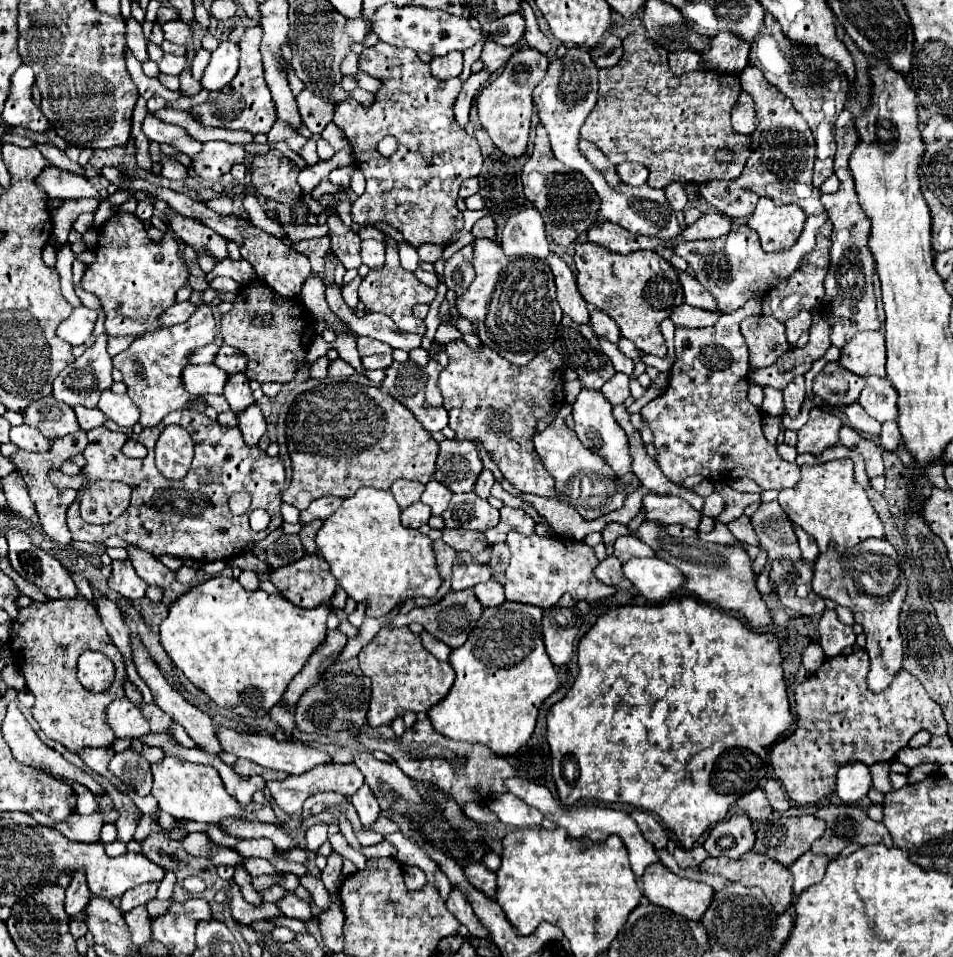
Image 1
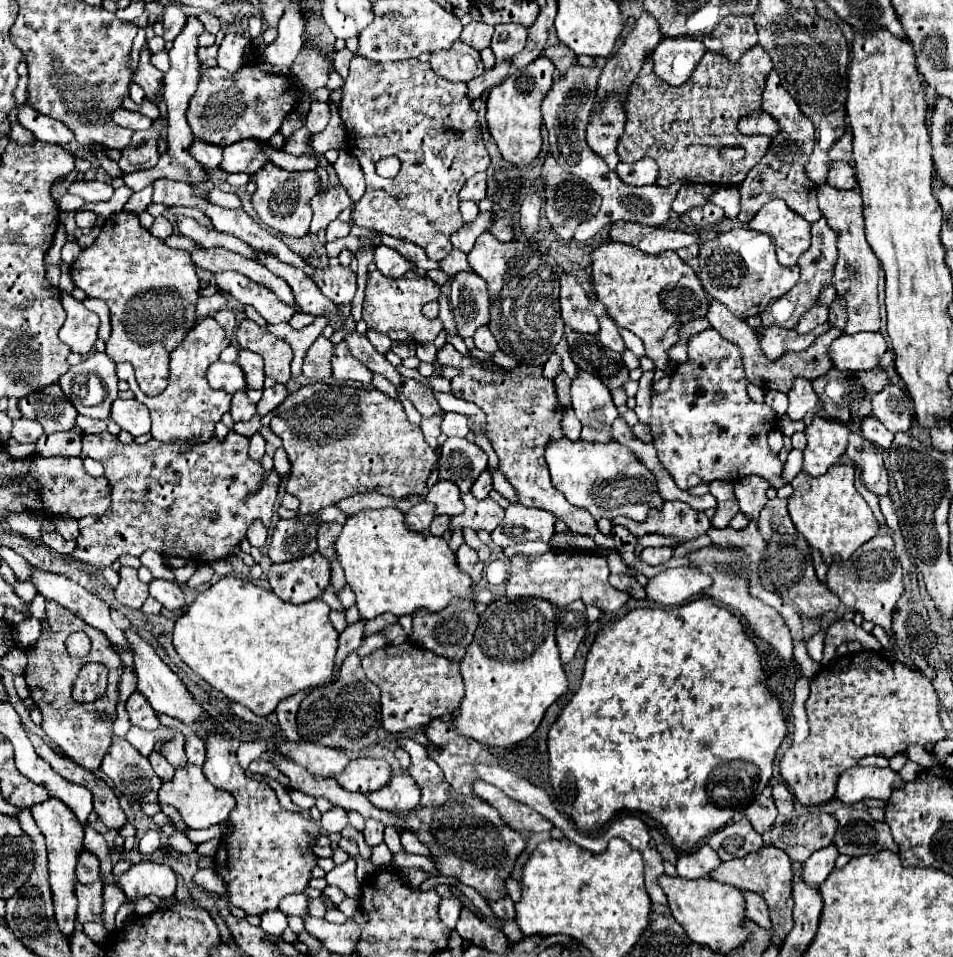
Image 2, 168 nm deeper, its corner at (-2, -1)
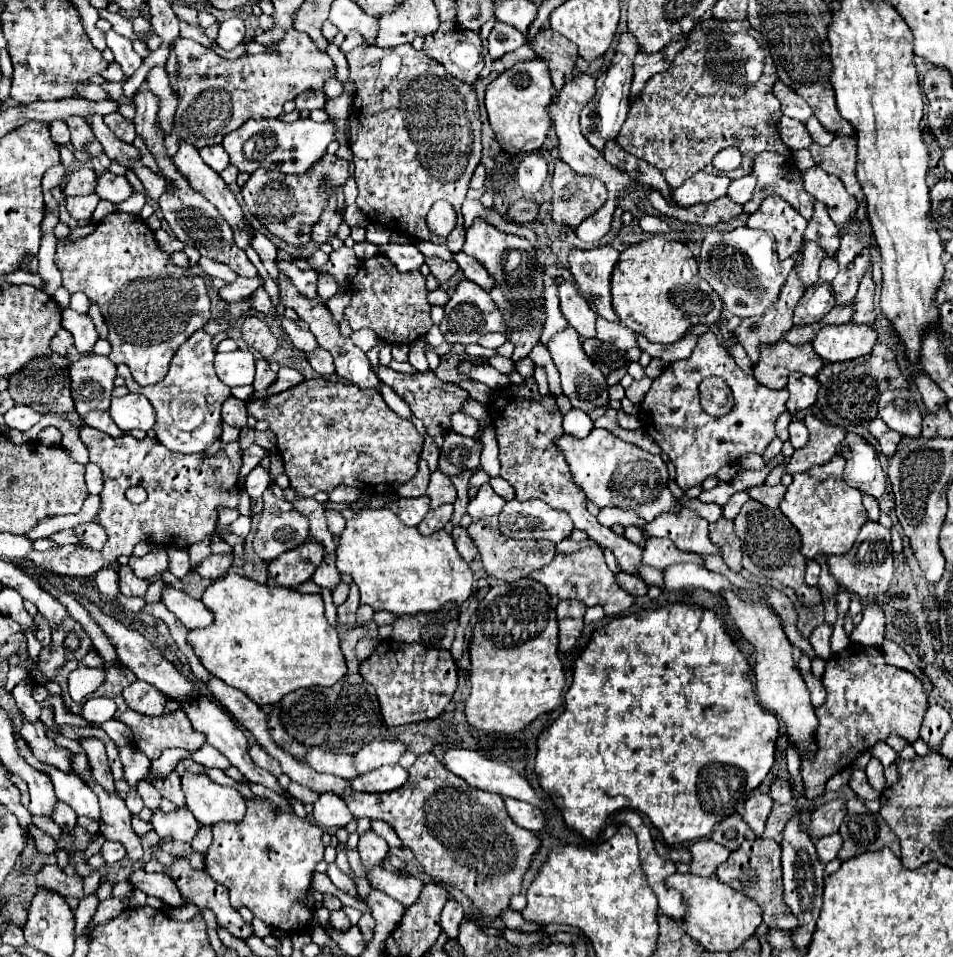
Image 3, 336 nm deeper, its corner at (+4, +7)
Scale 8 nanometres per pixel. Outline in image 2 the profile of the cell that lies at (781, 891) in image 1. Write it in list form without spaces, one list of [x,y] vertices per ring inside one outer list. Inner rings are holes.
[[[763,846],[755,854],[747,854],[747,858],[721,862],[717,866],[717,870],[711,872],[709,876],[717,882],[725,882],[725,884],[731,884],[739,890],[751,890],[751,892],[757,892],[759,896],[763,896],[767,906],[769,906],[771,926],[773,926],[775,934],[787,934],[793,928],[793,918],[791,918],[791,912],[793,912],[793,906],[791,906],[791,874],[793,874],[793,864],[787,858],[787,854],[779,848],[775,848],[775,846]]]

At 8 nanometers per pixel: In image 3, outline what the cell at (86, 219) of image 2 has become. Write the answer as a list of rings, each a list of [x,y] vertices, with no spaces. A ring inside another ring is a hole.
[[[89,194],[89,196],[75,196],[75,198],[65,198],[67,204],[67,212],[71,214],[71,218],[75,220],[83,220],[83,218],[91,218],[95,206],[97,206],[99,198],[97,194]]]

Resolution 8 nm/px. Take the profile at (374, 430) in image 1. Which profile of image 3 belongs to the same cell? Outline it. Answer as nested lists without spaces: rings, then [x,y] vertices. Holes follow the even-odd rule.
[[[315,378],[305,380],[291,390],[255,398],[253,402],[249,400],[247,410],[253,418],[269,422],[271,432],[277,436],[277,452],[283,456],[285,474],[289,476],[291,486],[303,498],[315,496],[317,492],[331,492],[341,484],[355,486],[363,494],[389,494],[395,492],[403,482],[411,480],[417,472],[423,436],[415,430],[413,422],[393,414],[393,410],[385,406],[385,400],[377,388],[361,390],[353,384]]]

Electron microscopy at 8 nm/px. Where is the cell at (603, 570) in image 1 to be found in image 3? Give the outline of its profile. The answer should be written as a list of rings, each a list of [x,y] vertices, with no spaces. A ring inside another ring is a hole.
[[[625,572],[617,574],[617,584],[633,596],[645,596],[647,590],[649,590],[649,586],[639,576],[631,576],[631,574],[625,574]]]

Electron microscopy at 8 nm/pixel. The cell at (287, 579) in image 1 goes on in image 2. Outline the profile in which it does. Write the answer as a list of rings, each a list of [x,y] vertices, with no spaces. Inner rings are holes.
[[[313,552],[307,558],[273,564],[269,574],[271,590],[287,602],[305,604],[321,598],[331,582],[331,564],[321,552]]]

